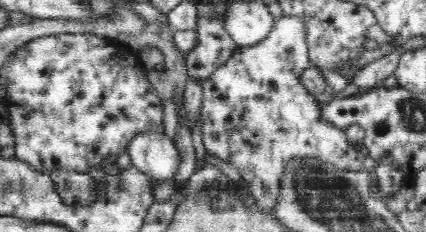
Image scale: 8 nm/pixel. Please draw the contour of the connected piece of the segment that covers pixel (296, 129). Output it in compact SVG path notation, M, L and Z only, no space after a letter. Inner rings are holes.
M298 16L280 17L266 41L248 48L237 47L231 58L223 66L217 67L203 85L201 134L207 153L233 165L242 179L236 190L254 195L255 205L272 216L280 195L280 179L286 171L288 161L296 157L313 157L320 158L344 172L365 169L360 147L347 140L346 132L341 133L340 129L325 125L319 119L318 102L301 83L300 73L312 67L306 40L307 30L307 23Z

